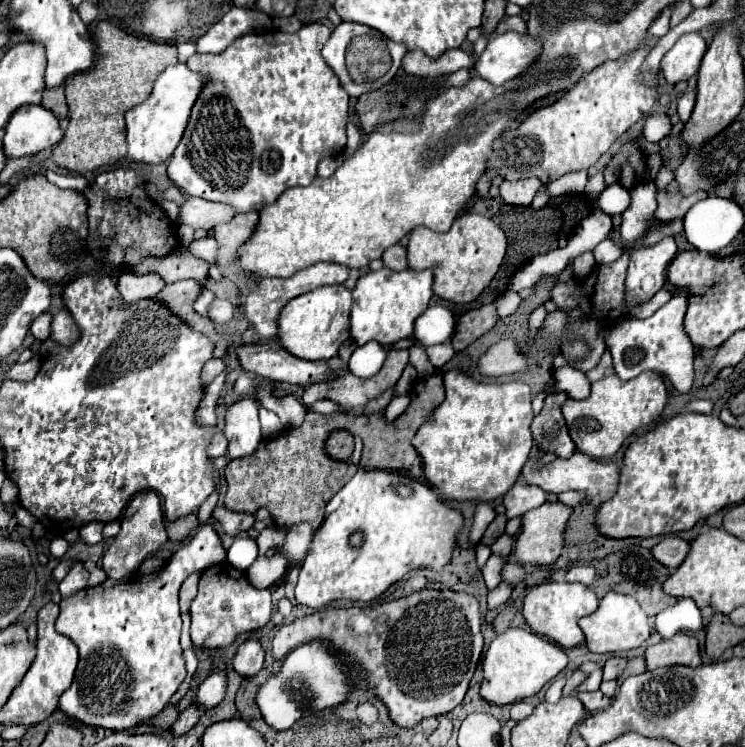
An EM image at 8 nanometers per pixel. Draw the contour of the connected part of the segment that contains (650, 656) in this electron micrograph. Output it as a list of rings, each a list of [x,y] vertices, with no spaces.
[[[678,633],[670,639],[662,639],[646,649],[646,667],[652,671],[664,665],[690,665],[700,667],[700,649],[694,635]]]

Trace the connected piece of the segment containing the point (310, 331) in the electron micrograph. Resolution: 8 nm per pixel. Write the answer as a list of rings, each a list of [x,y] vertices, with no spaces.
[[[328,285],[312,289],[296,299],[292,299],[278,319],[278,337],[280,343],[292,351],[292,355],[308,361],[332,359],[340,345],[350,337],[350,309],[352,309],[352,291],[344,285]]]

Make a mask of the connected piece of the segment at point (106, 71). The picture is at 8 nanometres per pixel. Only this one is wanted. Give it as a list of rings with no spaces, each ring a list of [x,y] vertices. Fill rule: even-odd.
[[[98,21],[94,39],[94,65],[88,71],[66,79],[64,93],[70,109],[70,119],[64,131],[64,139],[50,153],[50,159],[56,165],[76,173],[96,171],[104,165],[120,161],[126,155],[124,113],[150,95],[154,79],[164,71],[164,67],[176,63],[178,53],[176,45],[128,35],[112,21]]]

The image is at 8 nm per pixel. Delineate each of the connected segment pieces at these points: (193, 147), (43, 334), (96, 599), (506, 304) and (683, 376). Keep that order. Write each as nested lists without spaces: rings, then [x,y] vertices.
[[[310,23],[304,25],[298,33],[280,33],[280,31],[270,31],[270,33],[248,33],[242,35],[240,39],[234,39],[232,45],[228,45],[224,49],[224,53],[220,55],[200,55],[194,53],[186,65],[190,71],[200,73],[206,77],[204,87],[192,107],[190,113],[190,121],[188,127],[182,135],[182,141],[178,143],[174,155],[168,161],[168,177],[172,179],[172,183],[186,195],[194,195],[194,197],[202,197],[208,201],[216,201],[216,203],[228,203],[236,213],[248,213],[248,211],[260,211],[266,205],[272,205],[278,195],[292,187],[292,185],[310,185],[312,179],[316,177],[316,167],[324,157],[330,155],[338,155],[344,151],[346,147],[346,121],[348,121],[348,93],[340,87],[338,77],[334,75],[334,71],[324,63],[320,49],[324,47],[324,43],[330,39],[332,31],[322,25],[322,23]]]
[[[44,313],[44,315],[36,317],[36,319],[32,321],[30,333],[32,333],[36,339],[44,341],[44,339],[50,335],[50,319],[52,319],[52,315],[50,315],[50,313]]]
[[[202,525],[200,531],[166,563],[166,569],[160,569],[152,575],[130,575],[120,581],[106,579],[98,587],[80,589],[70,597],[60,601],[60,615],[56,619],[56,631],[70,637],[78,651],[80,663],[72,685],[60,697],[60,711],[88,727],[104,727],[112,731],[130,729],[152,717],[156,717],[176,693],[180,683],[186,677],[182,647],[180,647],[180,609],[178,609],[178,589],[182,581],[194,573],[204,571],[210,565],[218,565],[226,559],[220,537],[210,525]]]
[[[506,291],[502,297],[498,297],[498,315],[500,317],[508,317],[508,315],[516,313],[520,303],[522,303],[522,297],[518,293]]]
[[[678,293],[666,305],[662,305],[652,317],[630,319],[628,323],[624,321],[622,325],[612,327],[606,333],[606,345],[612,353],[614,369],[620,379],[628,381],[640,375],[642,371],[656,371],[666,375],[680,393],[686,393],[692,387],[692,379],[694,379],[692,359],[696,349],[684,331],[686,307],[688,307],[688,295]]]

